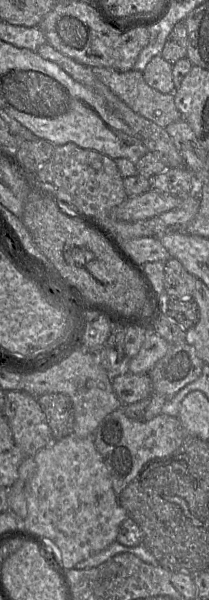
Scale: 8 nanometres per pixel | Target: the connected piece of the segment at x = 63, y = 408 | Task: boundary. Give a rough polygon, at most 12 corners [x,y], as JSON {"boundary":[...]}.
{"boundary":[[68,395],[37,399],[54,440],[73,433],[74,407]]}

